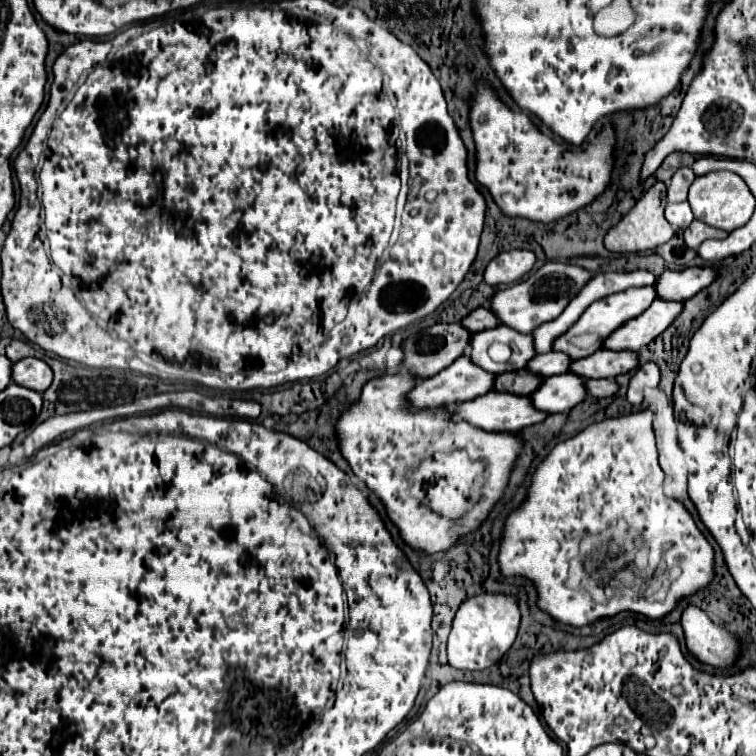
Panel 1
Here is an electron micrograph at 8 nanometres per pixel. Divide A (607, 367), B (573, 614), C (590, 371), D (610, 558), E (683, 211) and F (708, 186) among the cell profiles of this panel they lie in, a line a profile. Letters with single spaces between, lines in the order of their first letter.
A C
B D
E
F

